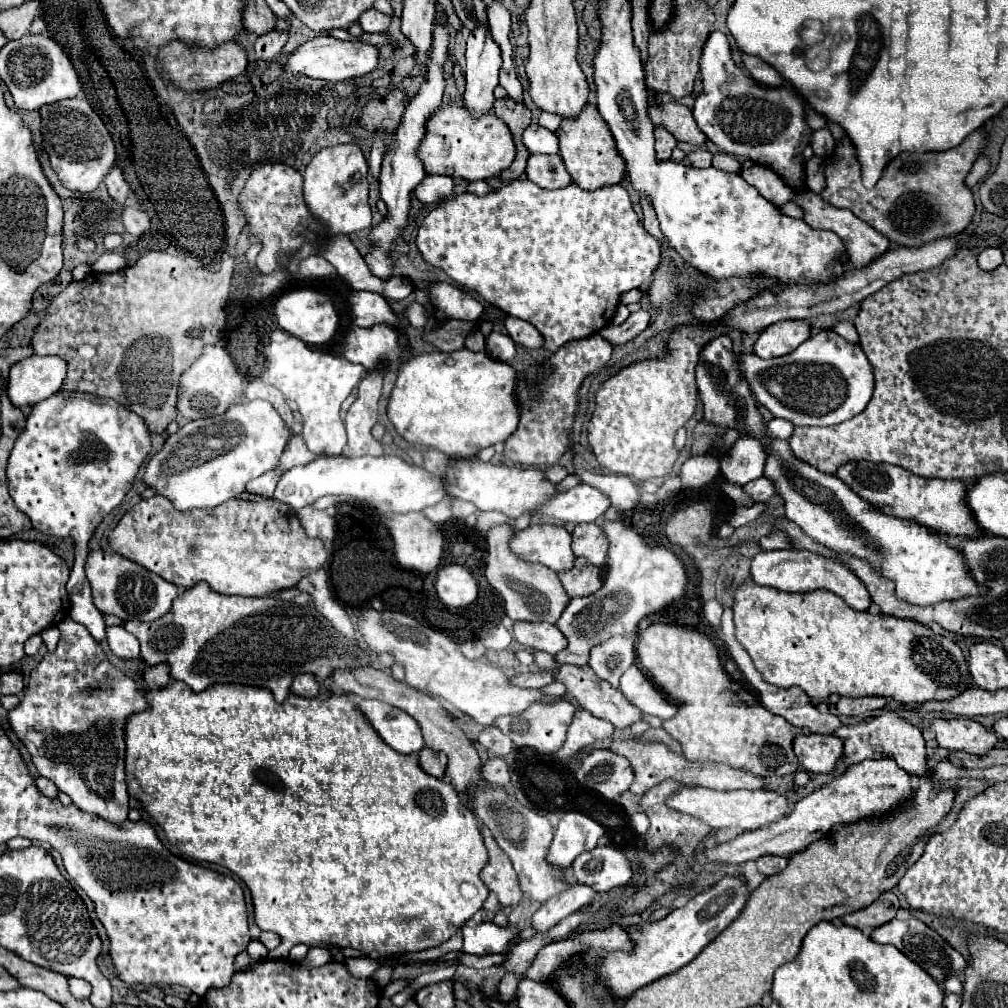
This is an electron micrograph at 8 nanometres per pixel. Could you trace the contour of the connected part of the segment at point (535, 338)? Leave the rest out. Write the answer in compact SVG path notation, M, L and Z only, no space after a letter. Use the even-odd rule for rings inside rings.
M507 317L505 319L505 329L507 329L507 333L511 335L511 339L515 343L519 343L519 345L523 345L527 349L541 349L543 347L543 339L541 339L539 331L531 323L527 323L523 319Z

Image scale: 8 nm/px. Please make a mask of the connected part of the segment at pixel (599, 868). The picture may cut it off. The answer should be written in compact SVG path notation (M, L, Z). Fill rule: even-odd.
M599 845L593 851L579 855L571 865L575 879L599 893L627 885L633 875L629 867L629 859L615 845Z

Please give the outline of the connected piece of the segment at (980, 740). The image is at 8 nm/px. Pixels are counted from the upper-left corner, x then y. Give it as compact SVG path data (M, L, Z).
M965 717L935 719L931 729L939 747L959 749L973 755L985 755L999 743L995 733L989 733L981 723Z

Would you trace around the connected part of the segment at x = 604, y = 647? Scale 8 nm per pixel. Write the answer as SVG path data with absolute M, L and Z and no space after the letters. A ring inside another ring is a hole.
M613 635L591 649L589 665L599 679L619 687L619 677L635 663L635 635Z

